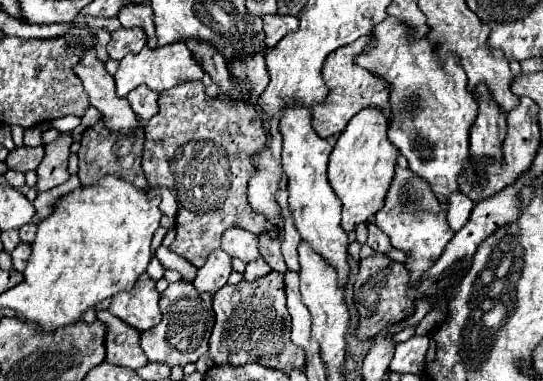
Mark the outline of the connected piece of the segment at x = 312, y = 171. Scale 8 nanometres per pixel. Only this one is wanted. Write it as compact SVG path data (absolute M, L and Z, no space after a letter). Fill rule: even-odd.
M288 110L288 114L280 120L280 132L284 138L282 148L282 168L288 176L288 204L290 214L294 218L294 226L304 242L310 244L310 248L324 258L328 266L334 268L338 276L338 286L346 290L350 266L348 266L348 238L344 234L344 228L340 226L340 210L342 204L336 198L332 186L326 178L326 164L328 156L332 152L332 142L326 138L320 138L312 128L312 116L304 114L304 110Z

